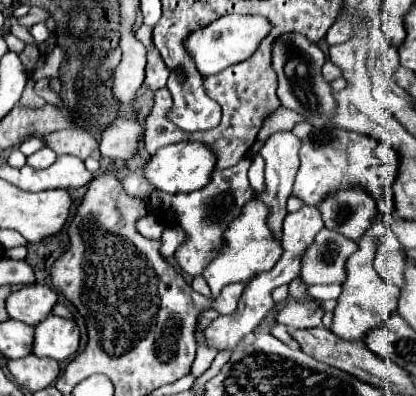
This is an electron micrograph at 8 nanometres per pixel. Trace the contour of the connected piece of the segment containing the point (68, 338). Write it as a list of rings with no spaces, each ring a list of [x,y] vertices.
[[[48,315],[42,323],[34,327],[34,347],[36,357],[50,357],[54,361],[66,361],[76,353],[80,345],[80,333],[74,319],[62,319]]]

